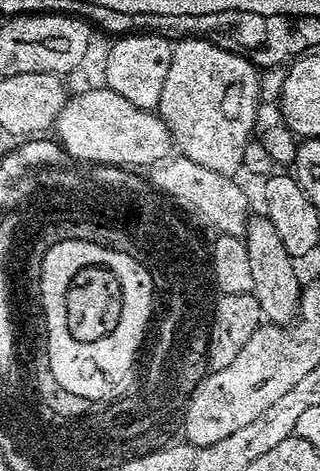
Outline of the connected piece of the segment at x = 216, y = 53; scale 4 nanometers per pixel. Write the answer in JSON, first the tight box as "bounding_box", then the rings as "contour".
{"bounding_box":[158,37,261,177],"contour":[[[184,37],[172,48],[170,70],[162,84],[158,114],[168,127],[168,132],[175,136],[179,149],[188,152],[193,159],[207,163],[216,175],[232,177],[237,174],[236,170],[239,172],[244,166],[242,153],[257,130],[256,114],[260,111],[259,74],[261,72],[247,54],[227,51],[207,39]]]}

